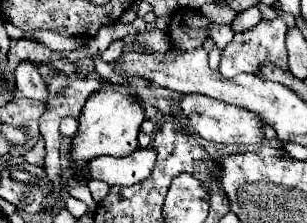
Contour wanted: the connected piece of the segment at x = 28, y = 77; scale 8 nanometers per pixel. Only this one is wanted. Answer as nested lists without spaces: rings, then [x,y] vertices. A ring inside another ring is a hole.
[[[28,60],[20,62],[16,68],[16,88],[20,90],[22,96],[26,96],[30,100],[46,102],[46,98],[48,98],[46,82],[40,78],[38,66]]]

